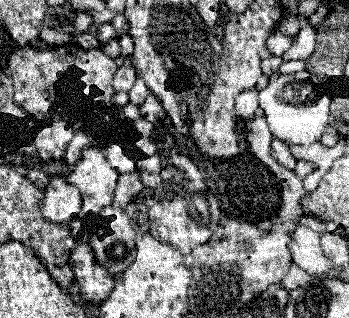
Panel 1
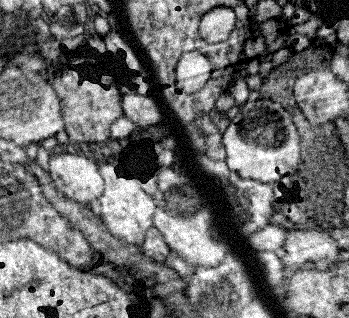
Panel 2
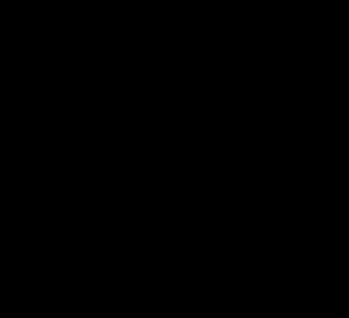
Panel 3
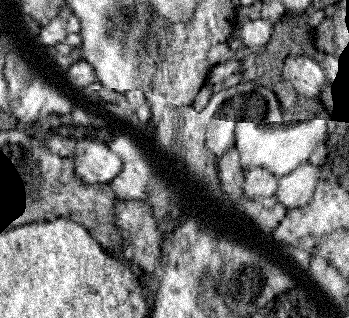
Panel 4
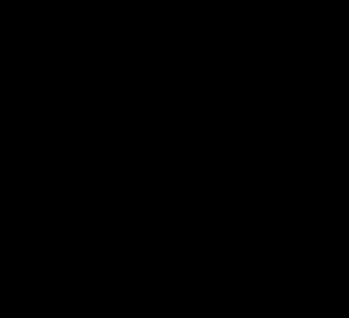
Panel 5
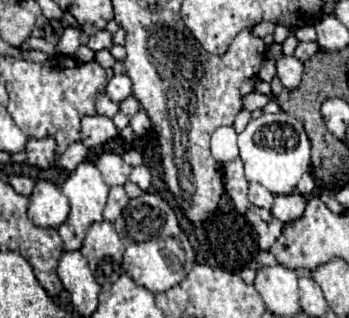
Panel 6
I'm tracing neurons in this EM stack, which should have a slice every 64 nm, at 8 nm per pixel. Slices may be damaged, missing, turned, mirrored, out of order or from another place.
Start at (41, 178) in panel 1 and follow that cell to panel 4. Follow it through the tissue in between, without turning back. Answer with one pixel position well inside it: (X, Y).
(65, 148)

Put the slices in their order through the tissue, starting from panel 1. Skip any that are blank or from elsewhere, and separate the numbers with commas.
1, 6, 4, 2

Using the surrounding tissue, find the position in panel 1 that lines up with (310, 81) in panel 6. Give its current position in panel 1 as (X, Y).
(331, 38)

